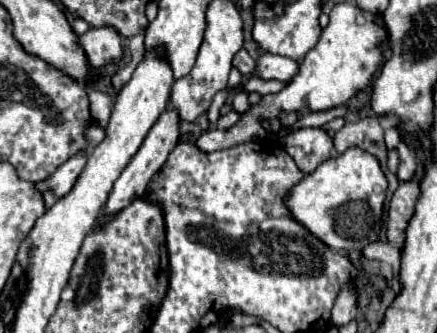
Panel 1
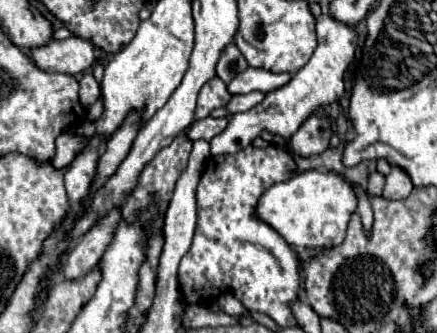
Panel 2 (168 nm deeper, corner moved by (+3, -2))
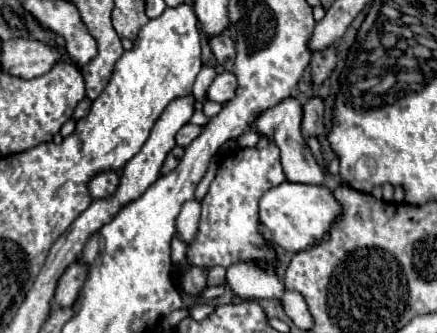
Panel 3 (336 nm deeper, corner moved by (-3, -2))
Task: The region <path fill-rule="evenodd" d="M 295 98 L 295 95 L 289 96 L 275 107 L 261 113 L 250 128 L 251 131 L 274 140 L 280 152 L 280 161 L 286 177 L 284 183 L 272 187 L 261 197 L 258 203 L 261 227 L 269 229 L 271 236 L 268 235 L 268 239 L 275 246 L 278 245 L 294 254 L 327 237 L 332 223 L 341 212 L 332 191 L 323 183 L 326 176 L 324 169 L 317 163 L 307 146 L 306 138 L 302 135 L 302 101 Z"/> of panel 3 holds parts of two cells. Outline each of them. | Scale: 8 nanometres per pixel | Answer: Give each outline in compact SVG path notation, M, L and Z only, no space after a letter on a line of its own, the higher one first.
M289 96L283 99L278 105L265 111L257 117L250 128L251 131L258 132L262 136L274 140L279 152L282 169L287 181L291 183L302 183L307 185L323 185L326 173L316 161L310 148L307 146L306 138L301 132L301 120L303 118L302 101L295 99L296 96Z
M286 180L264 193L258 203L258 212L261 227L267 227L271 233L268 239L275 246L295 254L327 237L341 207L324 184L307 185Z

